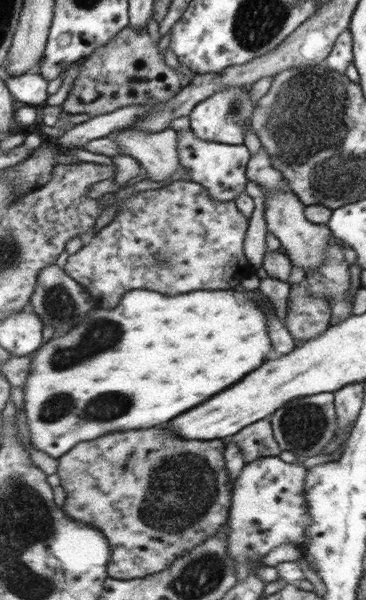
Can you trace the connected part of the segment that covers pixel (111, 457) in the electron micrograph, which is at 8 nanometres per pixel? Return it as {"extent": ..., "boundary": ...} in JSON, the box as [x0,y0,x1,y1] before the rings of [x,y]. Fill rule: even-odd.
{"extent":[56,428,234,580],"boundary":[[[161,428],[129,430],[81,442],[57,460],[56,473],[67,493],[62,510],[76,521],[99,528],[106,536],[110,543],[109,577],[131,580],[161,572],[228,522],[234,483],[229,481],[225,467],[226,445],[221,439],[183,440]]]}

